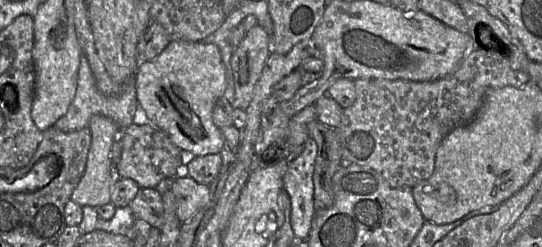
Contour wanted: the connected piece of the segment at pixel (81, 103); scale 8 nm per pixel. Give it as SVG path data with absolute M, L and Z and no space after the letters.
M81 54L75 96L66 114L61 117L53 127L63 132L77 131L87 128L91 117L94 115L103 115L111 119L119 130L124 130L136 120L142 120L136 99L135 76L126 83L123 90L118 95L104 95L97 88L94 75L86 56Z

